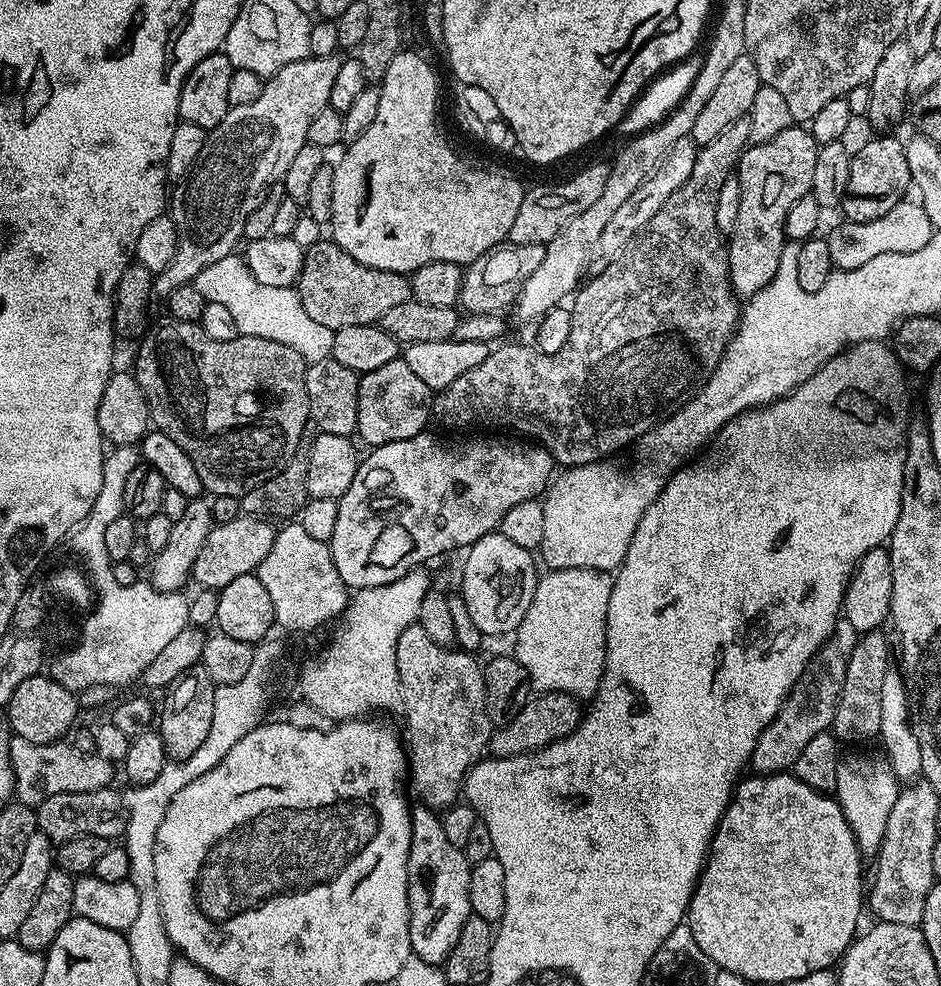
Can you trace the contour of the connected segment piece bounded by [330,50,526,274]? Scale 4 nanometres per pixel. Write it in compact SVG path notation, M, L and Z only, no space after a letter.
M403 50L394 58L394 62L390 62L388 69L385 72L384 79L378 84L380 90L380 97L378 98L378 114L374 114L374 122L370 122L370 126L366 126L364 133L359 136L358 139L351 141L347 145L348 149L340 156L340 161L335 161L332 173L334 174L334 206L332 207L332 222L330 225L330 239L333 244L336 244L341 248L346 254L350 254L350 258L354 258L358 262L362 262L362 266L370 266L374 270L390 270L391 272L403 272L405 274L411 274L417 272L422 266L426 266L430 262L454 262L455 264L461 266L467 266L472 263L472 261L477 260L479 256L485 256L486 253L492 251L493 248L505 243L508 240L508 235L510 234L510 226L514 226L514 217L518 215L518 206L522 206L522 198L524 197L526 188L525 185L520 185L518 181L512 176L507 176L504 172L491 172L488 168L475 168L472 164L467 164L454 149L448 145L448 140L446 137L440 133L440 124L436 121L436 111L440 108L440 84L436 81L436 72L419 56L416 52L409 52L409 50Z

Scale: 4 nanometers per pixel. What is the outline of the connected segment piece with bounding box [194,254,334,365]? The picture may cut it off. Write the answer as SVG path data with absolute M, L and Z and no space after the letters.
M233 254L206 266L202 274L195 278L195 286L202 290L207 302L218 302L226 306L230 314L236 316L236 325L241 336L266 338L270 342L282 342L282 346L290 346L290 350L298 350L302 354L305 365L322 362L332 355L334 346L333 329L322 326L306 314L306 306L302 306L302 298L295 287L262 286L254 274L250 274L247 263Z

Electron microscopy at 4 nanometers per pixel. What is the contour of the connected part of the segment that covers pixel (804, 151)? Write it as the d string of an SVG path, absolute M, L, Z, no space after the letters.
M793 126L782 130L782 134L770 138L770 142L753 144L740 155L738 175L742 199L738 202L738 222L727 237L728 277L732 291L740 298L751 298L765 288L778 274L778 262L786 250L784 223L794 205L806 194L811 193L814 182L814 162L818 162L818 145L811 131L804 126Z

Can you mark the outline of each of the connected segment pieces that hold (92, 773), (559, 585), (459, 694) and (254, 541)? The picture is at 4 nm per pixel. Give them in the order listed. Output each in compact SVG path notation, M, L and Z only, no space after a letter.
M13 735L9 748L10 762L16 790L15 799L21 804L35 806L50 798L50 794L63 792L85 792L109 787L113 783L114 765L101 756L87 756L77 752L68 742L54 744L35 744L26 738Z
M553 568L537 579L530 610L514 633L516 661L526 670L529 685L537 693L565 692L581 702L595 697L606 662L606 606L610 606L613 579L613 573L589 568Z
M419 622L411 624L406 630L402 630L402 638L398 638L396 647L396 665L398 666L398 678L400 679L399 699L404 699L404 728L408 731L408 740L406 736L406 756L410 761L410 780L416 783L416 788L420 791L420 796L425 805L433 810L447 810L461 799L464 780L468 776L469 770L477 760L485 755L488 741L491 740L494 731L492 719L488 717L486 710L486 698L484 697L484 669L481 661L476 661L475 655L469 654L463 650L457 650L452 646L445 646L432 641L426 635L426 630L422 630Z
M243 514L225 524L216 524L194 562L191 579L197 580L201 589L219 590L234 582L234 578L242 578L242 574L255 573L262 558L270 554L270 546L274 546L278 528L272 524L275 523L271 519Z

